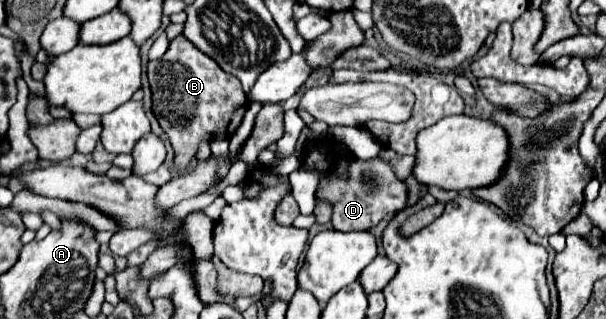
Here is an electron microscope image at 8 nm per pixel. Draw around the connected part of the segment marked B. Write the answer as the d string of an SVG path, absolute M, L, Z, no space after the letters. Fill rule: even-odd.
M177 35L167 53L149 63L147 77L153 91L153 113L175 149L175 171L179 175L187 171L201 141L229 139L243 121L249 101L241 91L241 83L217 67L185 35Z

